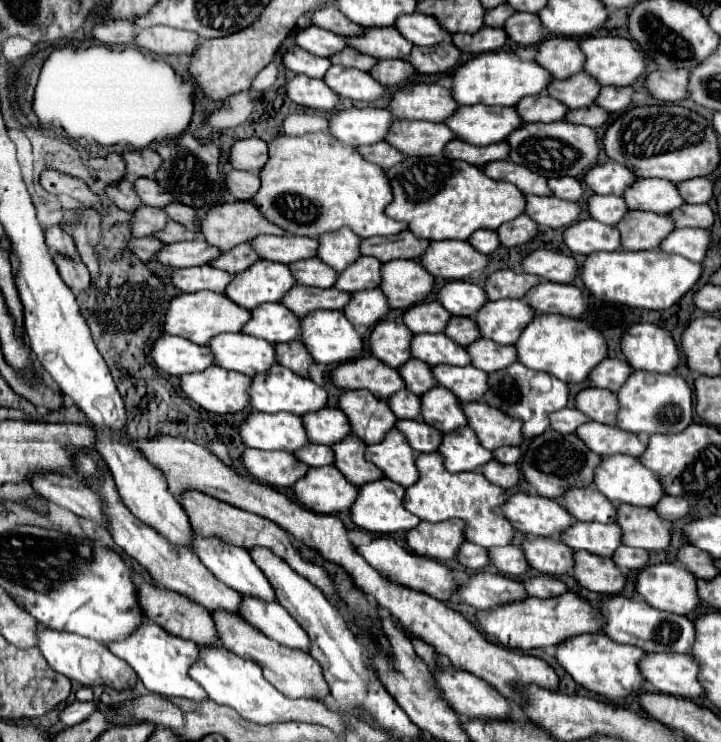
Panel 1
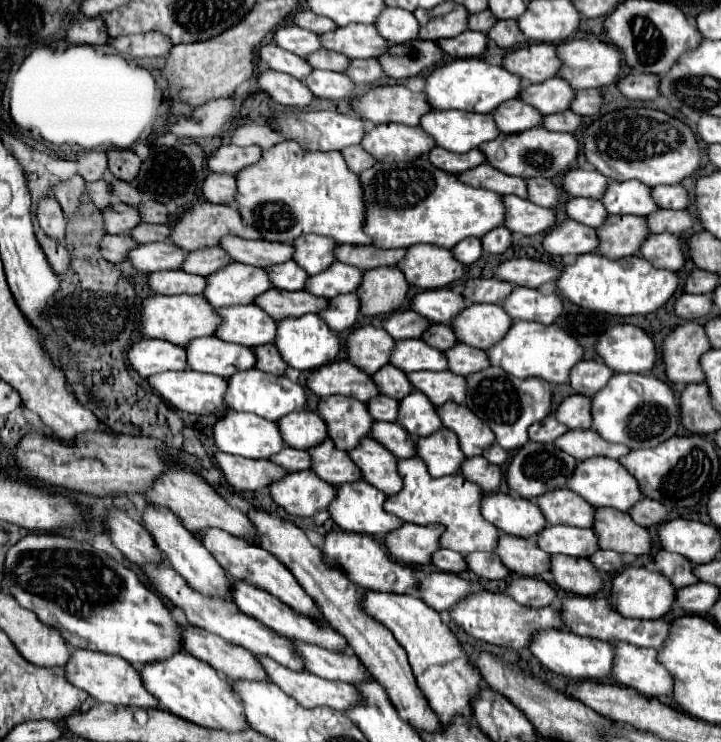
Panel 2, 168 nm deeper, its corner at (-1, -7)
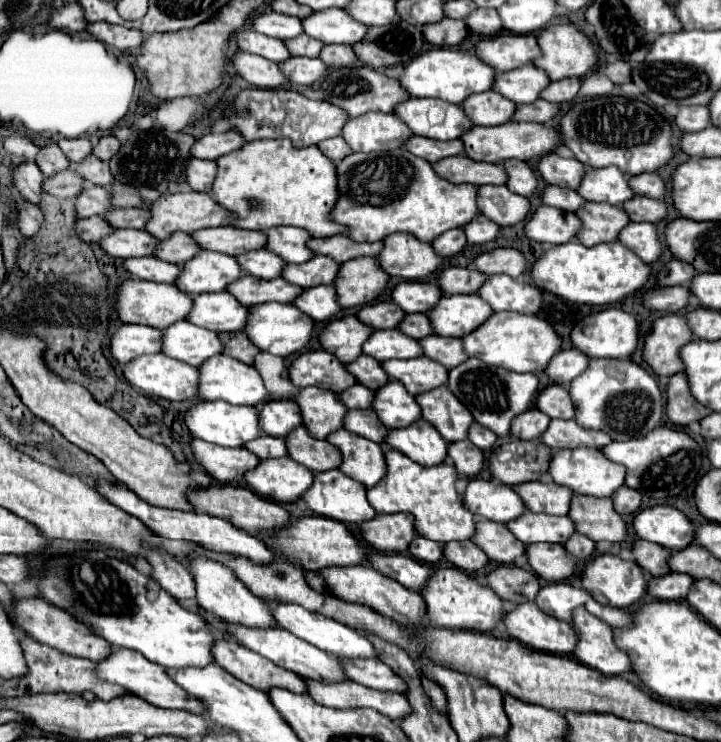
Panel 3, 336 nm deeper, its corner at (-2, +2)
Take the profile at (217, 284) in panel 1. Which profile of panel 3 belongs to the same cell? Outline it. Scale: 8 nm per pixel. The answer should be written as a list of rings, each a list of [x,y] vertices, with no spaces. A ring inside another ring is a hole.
[[[144,256],[144,258],[126,258],[124,260],[124,270],[130,272],[134,278],[140,280],[150,280],[150,282],[174,282],[176,276],[180,274],[180,268],[162,262],[156,256]]]

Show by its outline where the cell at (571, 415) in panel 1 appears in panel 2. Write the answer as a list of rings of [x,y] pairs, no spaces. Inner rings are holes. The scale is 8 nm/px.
[[[549,415],[529,429],[529,439],[537,443],[553,443],[563,433],[567,433],[565,425],[561,425],[553,415]]]

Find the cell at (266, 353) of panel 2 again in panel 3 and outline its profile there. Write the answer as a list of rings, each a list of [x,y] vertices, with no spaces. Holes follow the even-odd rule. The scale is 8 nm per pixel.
[[[220,332],[218,338],[222,338],[222,354],[228,354],[236,360],[242,360],[244,364],[252,364],[254,356],[258,354],[258,348],[246,338],[244,332]]]

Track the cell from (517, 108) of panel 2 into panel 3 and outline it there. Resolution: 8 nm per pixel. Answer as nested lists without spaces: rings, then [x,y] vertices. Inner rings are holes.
[[[482,92],[478,96],[470,96],[466,104],[460,104],[464,112],[474,120],[474,124],[480,126],[498,126],[510,120],[516,106],[508,98],[496,94],[496,92]]]

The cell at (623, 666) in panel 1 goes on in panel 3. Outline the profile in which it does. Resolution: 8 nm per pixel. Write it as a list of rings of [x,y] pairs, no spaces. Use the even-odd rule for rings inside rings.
[[[516,604],[506,612],[502,622],[512,638],[536,650],[570,654],[576,646],[576,632],[572,626],[544,614],[536,604]]]

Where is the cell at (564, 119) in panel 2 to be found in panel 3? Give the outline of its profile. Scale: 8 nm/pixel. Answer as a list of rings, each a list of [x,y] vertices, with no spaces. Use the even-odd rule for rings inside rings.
[[[536,100],[534,104],[520,104],[518,112],[514,112],[514,122],[552,122],[554,116],[558,114],[558,104],[546,102],[546,100]]]

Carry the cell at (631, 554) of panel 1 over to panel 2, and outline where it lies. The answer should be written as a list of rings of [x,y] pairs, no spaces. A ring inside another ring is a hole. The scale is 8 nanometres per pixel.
[[[603,549],[591,557],[591,563],[597,567],[597,571],[603,573],[617,573],[621,571],[621,567],[625,567],[623,557],[617,551],[603,551]]]

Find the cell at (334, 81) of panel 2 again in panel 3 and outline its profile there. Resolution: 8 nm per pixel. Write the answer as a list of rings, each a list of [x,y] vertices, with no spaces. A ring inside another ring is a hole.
[[[290,56],[284,62],[278,62],[280,72],[294,84],[314,84],[316,80],[326,76],[326,64],[322,64],[320,58],[300,58],[300,56]]]

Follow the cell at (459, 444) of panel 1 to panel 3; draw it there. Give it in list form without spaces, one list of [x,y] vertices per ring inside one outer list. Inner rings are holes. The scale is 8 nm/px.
[[[416,420],[408,428],[388,430],[384,446],[404,452],[410,460],[422,466],[436,466],[446,458],[446,440],[442,440],[436,428],[424,420]]]

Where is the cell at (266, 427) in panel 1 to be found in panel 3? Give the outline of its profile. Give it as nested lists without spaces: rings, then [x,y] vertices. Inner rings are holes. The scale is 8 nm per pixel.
[[[222,400],[214,402],[198,402],[196,406],[188,408],[184,414],[184,424],[194,438],[218,444],[218,446],[242,446],[248,440],[262,436],[258,426],[258,408],[256,406],[234,406]]]

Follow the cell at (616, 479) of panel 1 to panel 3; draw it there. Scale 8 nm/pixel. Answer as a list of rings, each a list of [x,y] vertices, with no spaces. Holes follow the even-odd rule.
[[[562,448],[552,456],[548,474],[556,484],[570,488],[574,494],[588,494],[602,498],[602,496],[612,496],[614,490],[618,490],[624,484],[626,468],[622,468],[622,464],[610,462],[596,448],[574,448],[574,450]]]

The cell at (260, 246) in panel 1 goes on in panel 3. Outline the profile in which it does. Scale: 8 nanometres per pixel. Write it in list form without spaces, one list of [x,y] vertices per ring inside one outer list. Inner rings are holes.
[[[218,226],[218,228],[204,228],[198,232],[192,232],[196,244],[204,250],[222,252],[228,256],[238,256],[248,250],[264,248],[266,236],[262,232],[254,230],[240,230],[236,226]]]

